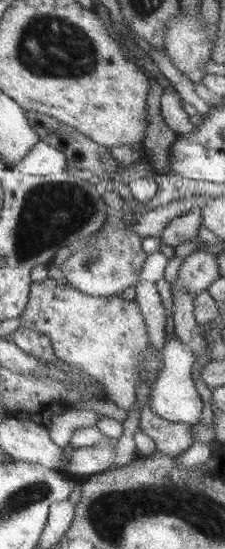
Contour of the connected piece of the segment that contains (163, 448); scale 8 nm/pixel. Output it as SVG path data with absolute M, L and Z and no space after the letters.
M151 395L140 410L140 429L155 443L155 451L165 456L178 456L194 442L191 425L159 418L151 409Z

